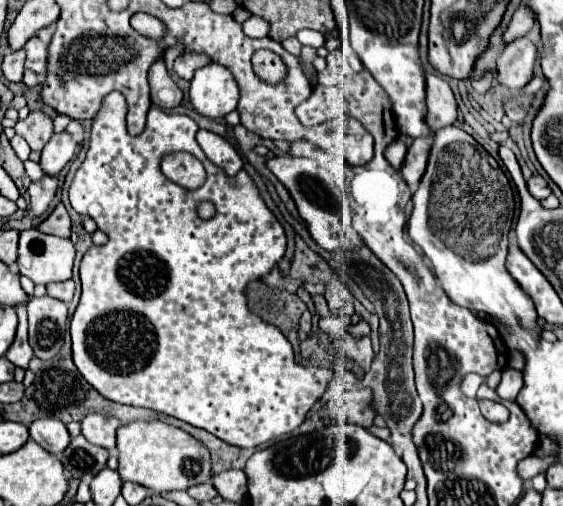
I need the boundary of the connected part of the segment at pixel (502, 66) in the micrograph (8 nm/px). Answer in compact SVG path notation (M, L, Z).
M531 37L509 43L497 59L497 81L507 89L521 89L533 75L539 53Z

